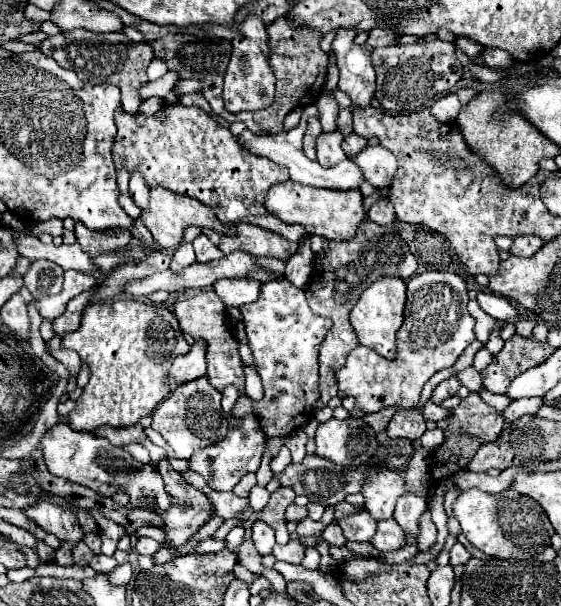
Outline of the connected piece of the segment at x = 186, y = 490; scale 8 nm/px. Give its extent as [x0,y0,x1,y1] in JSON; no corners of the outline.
[158,456,216,546]

